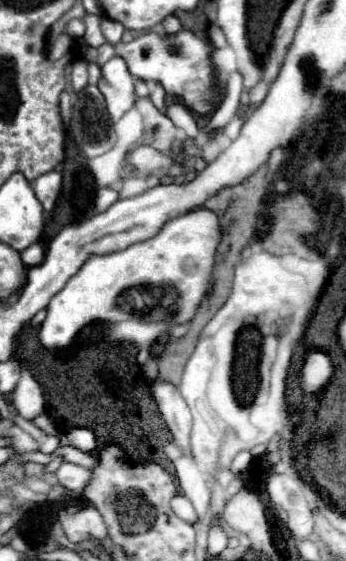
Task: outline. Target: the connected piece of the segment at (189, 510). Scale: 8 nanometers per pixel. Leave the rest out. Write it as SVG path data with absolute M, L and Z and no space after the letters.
M175 495L175 497L171 499L171 509L175 511L175 515L179 515L179 517L181 517L183 521L187 521L187 523L193 523L193 521L197 519L191 503L189 503L183 495Z

